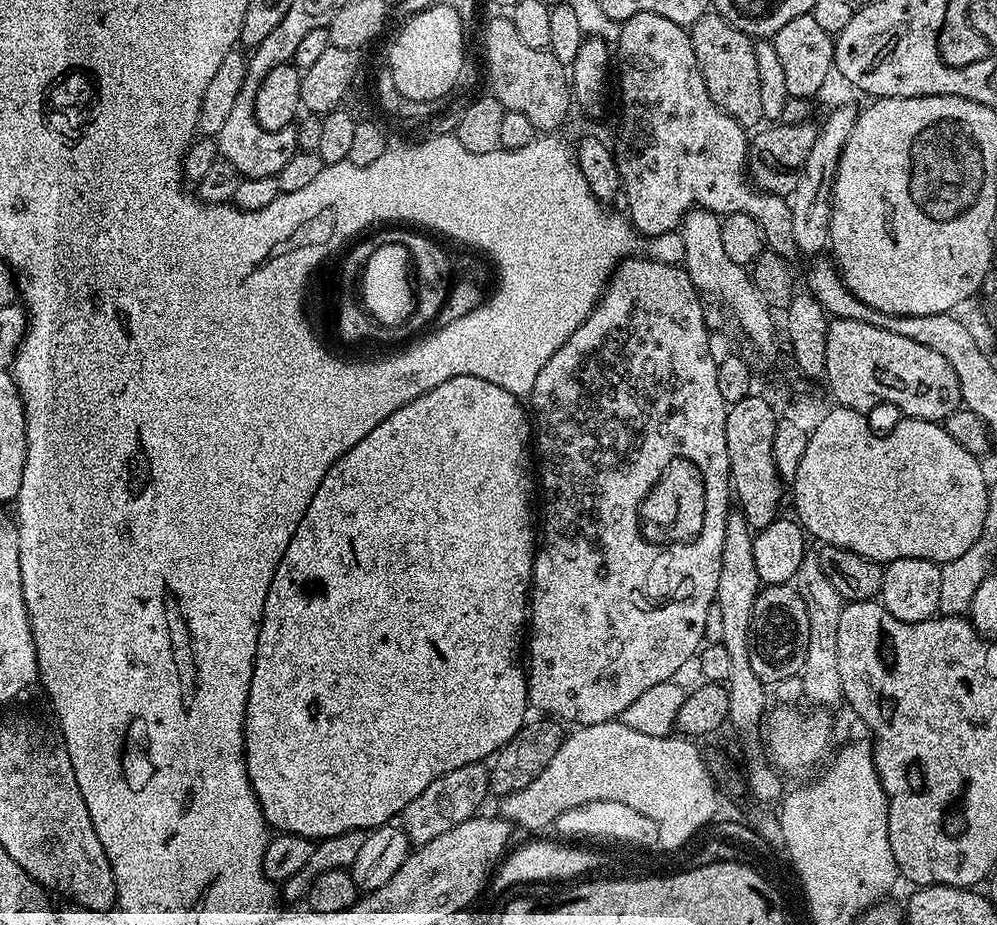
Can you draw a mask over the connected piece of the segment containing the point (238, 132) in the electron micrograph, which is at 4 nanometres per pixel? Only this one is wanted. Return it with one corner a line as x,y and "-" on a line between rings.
244,79
241,89
238,90
237,97
234,98
234,106
230,109
230,114
226,117
225,126
218,135
220,141
219,155
228,163
233,164
236,171
244,178
266,178
267,176
277,176
290,162
290,158
298,151
296,146
296,129
289,126
282,130
262,130
258,126
256,115
254,114
254,98
256,97
256,87
251,79

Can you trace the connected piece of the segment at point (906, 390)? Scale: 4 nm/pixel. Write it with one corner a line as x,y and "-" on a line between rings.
833,319
828,325
824,376
841,405
849,405
852,381
866,393
896,406
905,417
944,422
961,407
960,386
949,363
925,358
925,345
856,320

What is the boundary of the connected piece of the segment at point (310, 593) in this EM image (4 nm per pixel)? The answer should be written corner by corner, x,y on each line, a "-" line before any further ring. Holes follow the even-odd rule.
455,376
434,386
434,390
414,398
410,402
410,407
404,408
404,412
397,410
394,414
390,414
390,418
384,420
384,428
375,428
373,432
366,434
366,438
362,438
362,442
358,442
350,451
344,453
339,460
329,463
314,498
310,498
308,509
305,510
304,517
298,522
298,530
294,530
294,534
290,538
290,546
286,546
284,557
274,570
274,578
270,582
270,590
266,594
266,602
264,603
264,616
260,620
260,637
256,643
256,659
260,662
268,660
268,676
262,678
260,676
258,683
249,690
248,711
244,717
244,751
248,762
248,776
252,779
252,787
256,789
256,797
260,800
264,819
273,829
283,830
285,833
298,836
323,838
338,836
342,832
350,832
364,826
360,824
379,826
389,823
393,818
399,817
405,806
414,798
418,798
418,794
422,794
422,790
426,790
426,786
430,786
430,782
434,782
439,776
455,768
487,761
489,757
499,752
503,744
510,742
510,738
514,738
514,734
518,734
520,728
524,727
526,723
524,715
530,712
530,705
528,703
528,677
525,665
522,663
522,641
526,636
526,621
530,616
532,562
536,558
532,553
532,531
528,529
526,464
520,464
520,444
526,444
526,430
530,427
530,420
520,420
520,416
525,411
525,405
517,397
502,390
502,386
494,386
482,378
474,378
473,376
-
490,412
492,412
492,427
484,431
484,418
488,417
-
467,500
480,507
480,512
484,515
484,524
488,527
488,540
476,540
473,542
472,548
459,548
456,544
452,544
448,548
447,540
456,532
455,508
459,504
466,503
-
404,536
409,540
408,557
404,560
405,565
399,564
400,551
404,548

